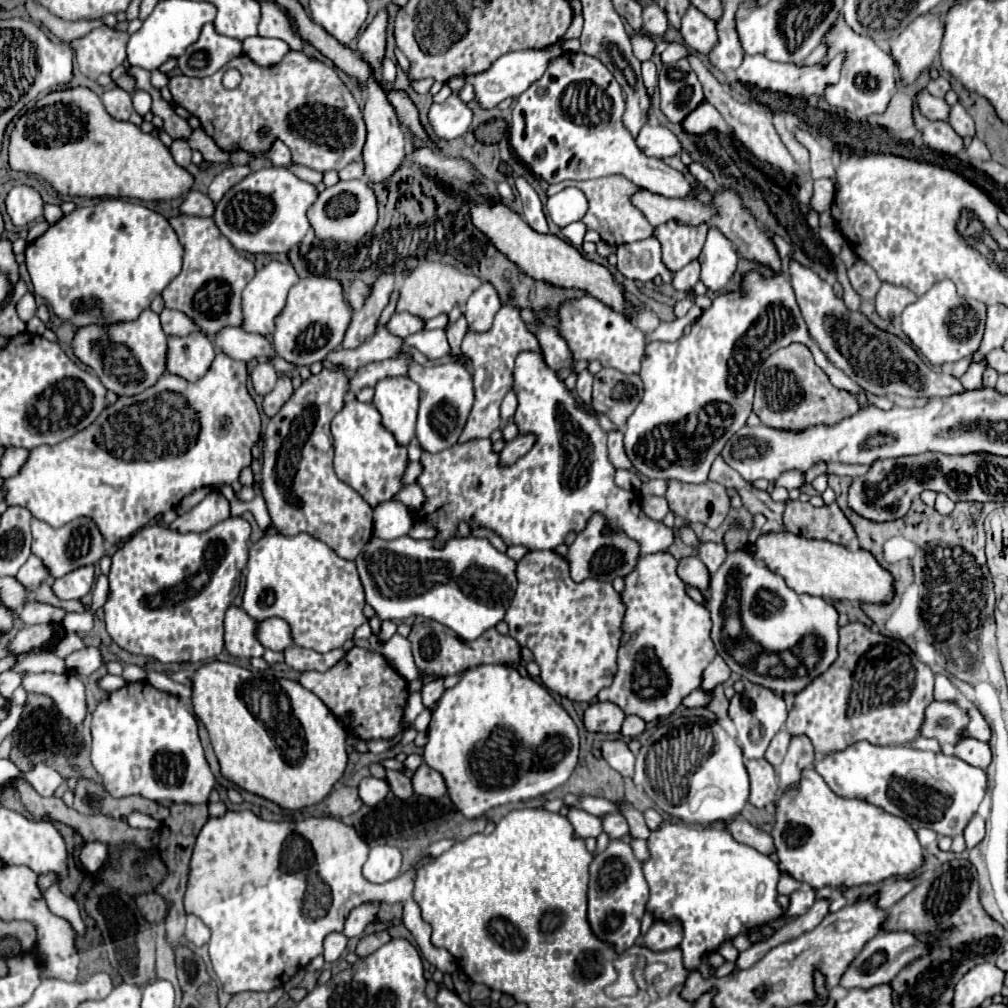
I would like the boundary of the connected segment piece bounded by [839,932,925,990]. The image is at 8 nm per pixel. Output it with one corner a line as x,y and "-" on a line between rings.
879,932
855,956
855,960
845,970
845,974
843,974
839,984
843,988
847,988
847,990
851,990
851,988
869,990
869,988
875,988
875,986
881,986
881,984
889,984
903,966
907,966
911,960
915,960
915,958
919,958
923,954
925,954
923,942
917,940
913,934
909,934
909,932

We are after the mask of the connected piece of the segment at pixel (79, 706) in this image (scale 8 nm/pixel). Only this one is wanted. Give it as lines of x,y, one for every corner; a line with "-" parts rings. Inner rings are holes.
51,672
27,674
23,678
23,688
29,694
35,692
35,694
49,696
71,732
87,716
87,702
85,702
83,682
71,672
63,672
63,674
51,674

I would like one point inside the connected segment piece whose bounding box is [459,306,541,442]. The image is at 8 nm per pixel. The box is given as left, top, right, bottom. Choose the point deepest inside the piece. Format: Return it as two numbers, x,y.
493,352

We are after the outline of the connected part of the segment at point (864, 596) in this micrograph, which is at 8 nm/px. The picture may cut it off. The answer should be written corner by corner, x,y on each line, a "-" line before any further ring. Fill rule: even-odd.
787,532
761,534
751,546
755,560
767,564
773,574
779,574
789,588
811,596
831,600
851,600
861,604
887,604
895,594
895,578
885,570
871,552
847,550
845,546
825,540
809,540

